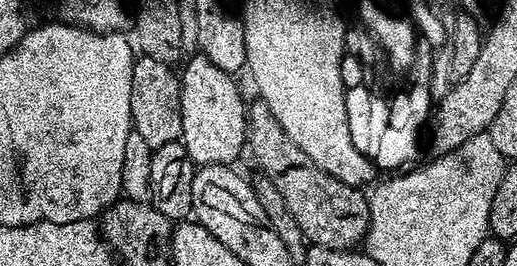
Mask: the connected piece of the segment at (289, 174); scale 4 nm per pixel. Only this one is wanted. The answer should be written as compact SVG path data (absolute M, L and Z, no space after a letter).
M258 99L248 109L248 129L252 141L258 144L258 161L266 169L286 169L274 184L280 190L288 208L296 217L307 242L324 249L354 249L370 229L370 201L357 185L349 185L324 172L313 163L290 165L290 161L307 160L306 152L282 130L266 102Z

